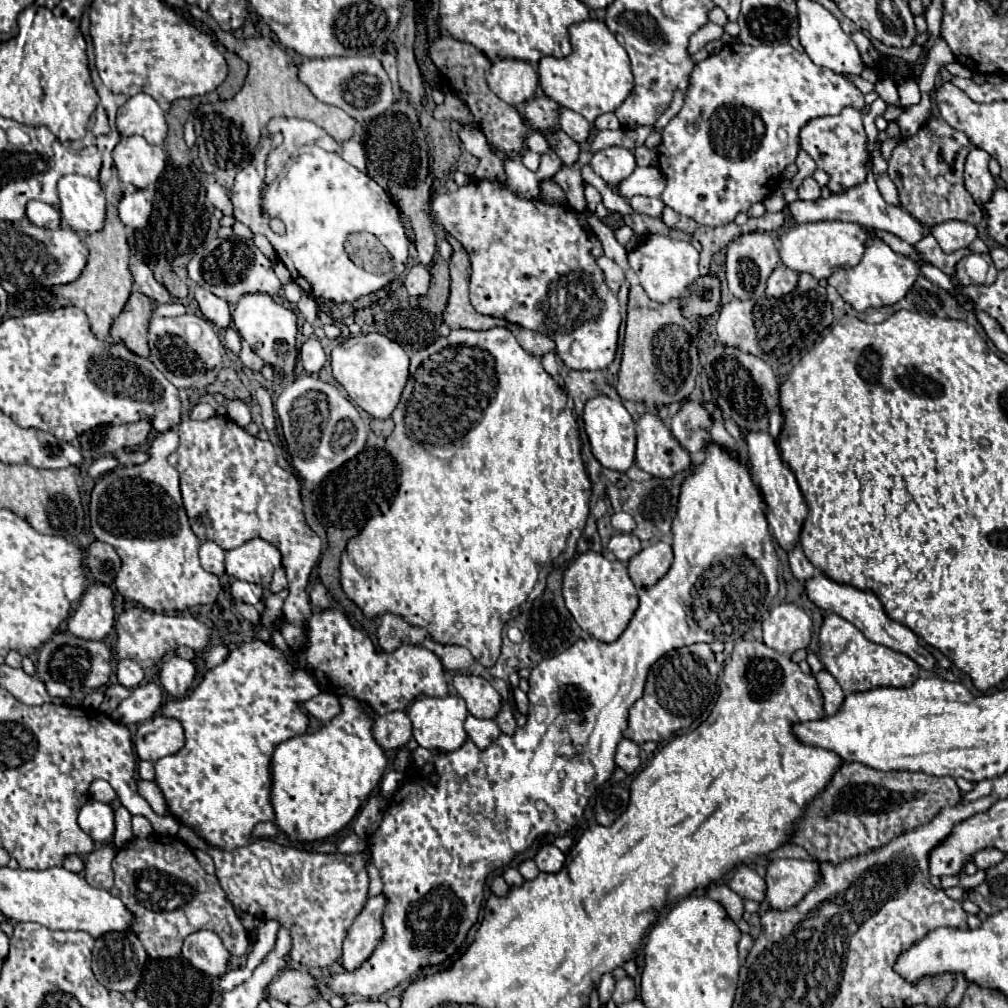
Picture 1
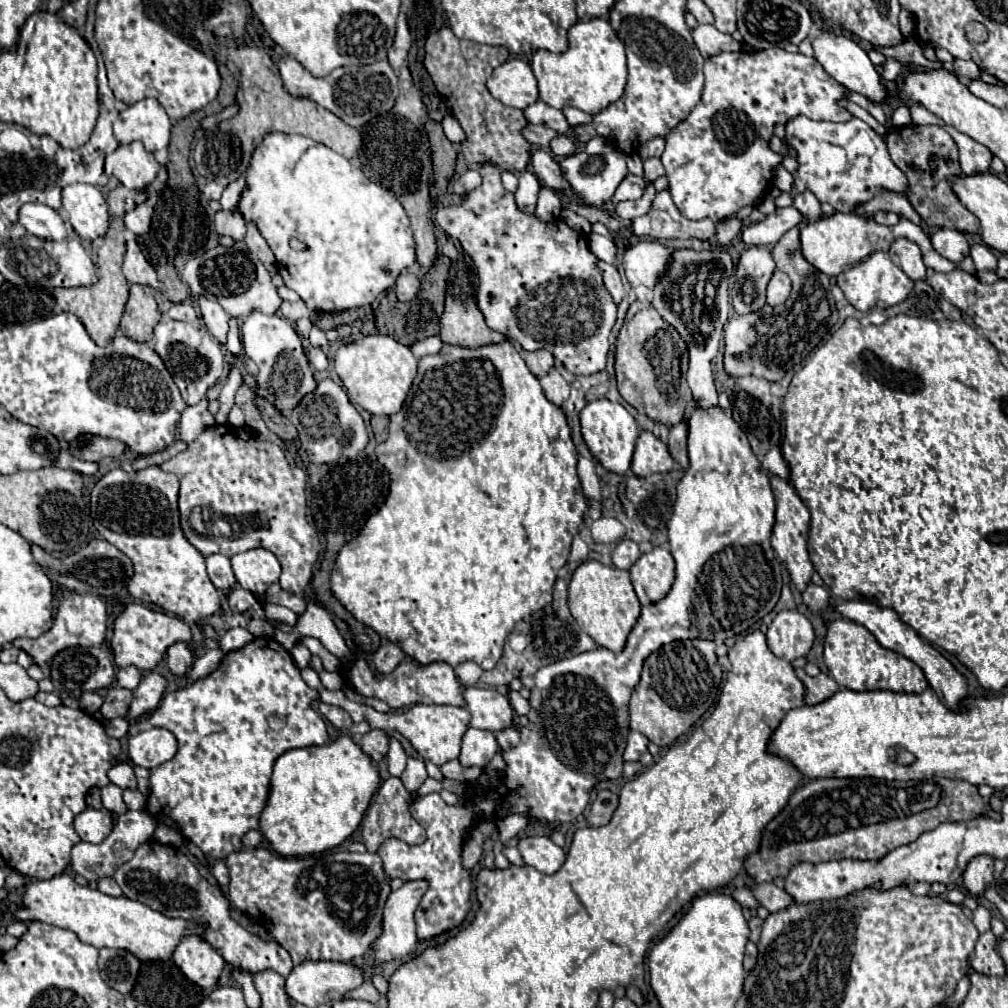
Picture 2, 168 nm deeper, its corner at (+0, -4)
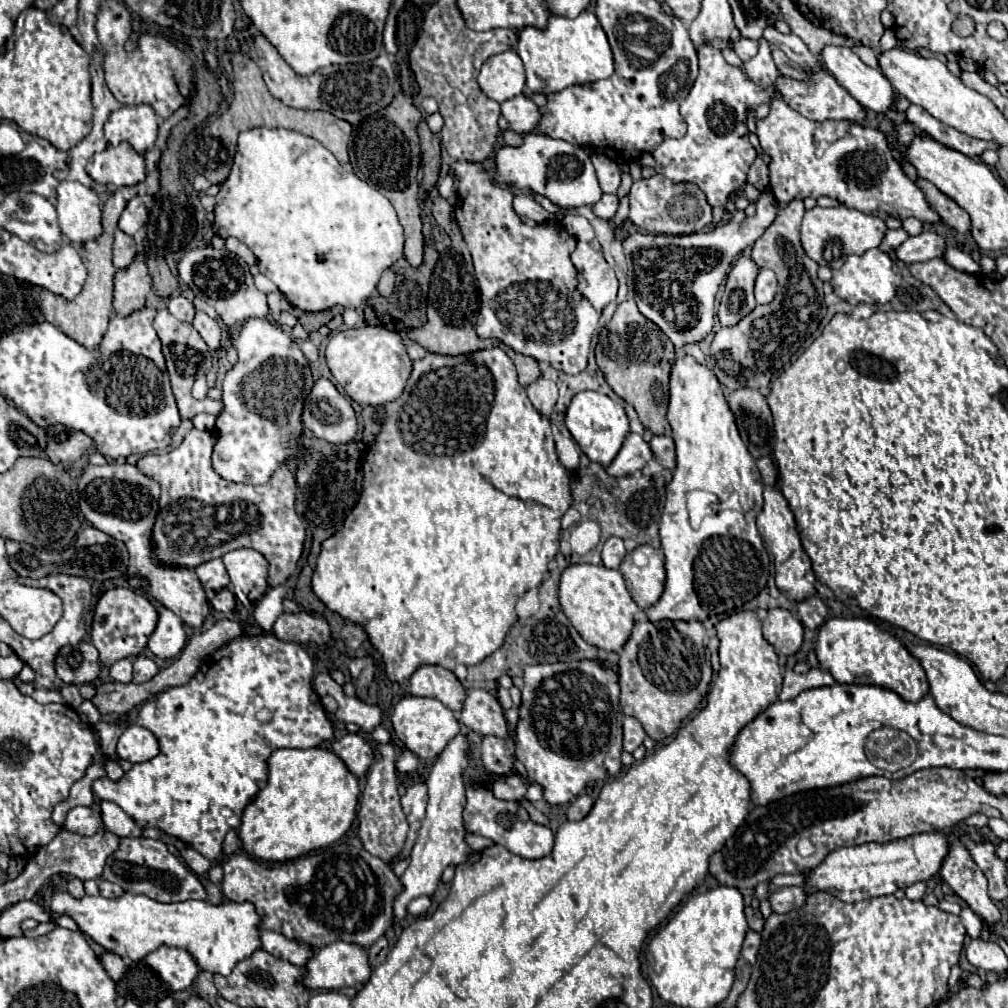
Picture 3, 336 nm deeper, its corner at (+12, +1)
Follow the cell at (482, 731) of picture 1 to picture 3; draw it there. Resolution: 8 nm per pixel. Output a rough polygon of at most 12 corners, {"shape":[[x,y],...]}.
{"shape":[[457,734],[427,778],[427,816],[401,876],[395,920],[431,896],[465,844],[463,772],[471,746]]}

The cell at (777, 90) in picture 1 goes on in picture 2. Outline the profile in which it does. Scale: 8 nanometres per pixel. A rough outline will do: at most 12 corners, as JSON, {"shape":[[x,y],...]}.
{"shape":[[803,53],[705,61],[665,137],[687,219],[757,207],[775,125],[849,121],[849,91]]}

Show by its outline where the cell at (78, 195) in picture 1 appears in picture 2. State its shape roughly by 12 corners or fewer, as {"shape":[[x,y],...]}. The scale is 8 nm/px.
{"shape":[[95,185],[61,191],[63,209],[81,239],[107,233],[107,203]]}

